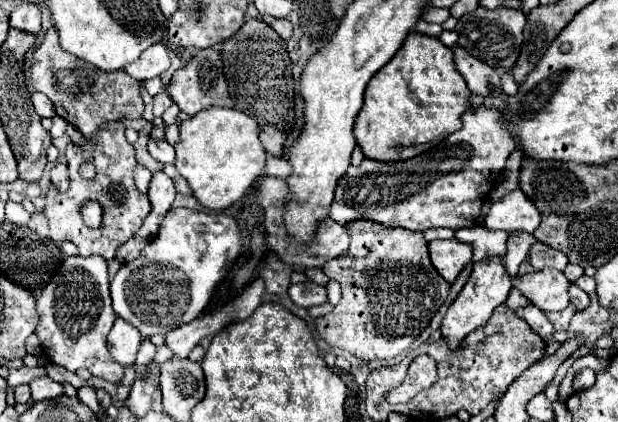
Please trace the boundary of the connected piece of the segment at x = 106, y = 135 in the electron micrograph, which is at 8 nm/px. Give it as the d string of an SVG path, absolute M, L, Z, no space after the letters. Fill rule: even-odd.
M111 123L99 129L95 137L89 139L85 147L77 145L67 145L65 149L65 159L69 165L69 177L73 185L65 193L59 191L49 191L45 201L45 215L55 219L49 223L51 229L51 239L53 241L73 241L79 247L79 255L89 257L89 255L101 255L103 259L113 259L117 253L117 247L123 245L127 239L131 239L137 229L143 225L145 217L151 213L151 201L147 199L145 193L141 193L135 187L133 181L133 171L135 171L135 151L125 139L125 125L123 123ZM83 163L93 163L97 169L97 175L93 179L83 179L79 175L79 165ZM85 201L97 201L103 207L103 223L97 229L91 229L83 223L81 207Z

